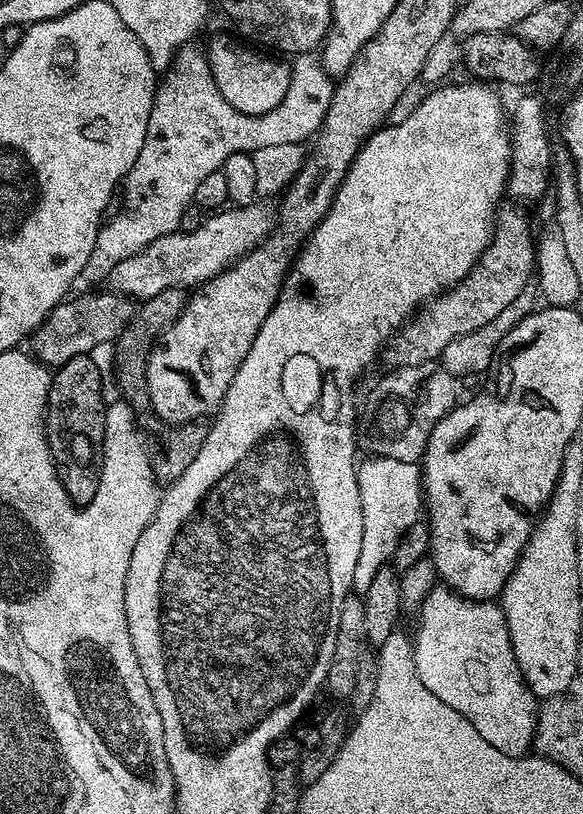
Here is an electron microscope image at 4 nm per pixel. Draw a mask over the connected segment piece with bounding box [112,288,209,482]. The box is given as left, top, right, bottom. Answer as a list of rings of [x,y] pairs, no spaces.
[[[171,288],[162,290],[162,294],[154,294],[154,298],[143,301],[133,311],[132,321],[122,330],[122,334],[114,341],[114,362],[112,372],[116,376],[116,384],[125,401],[131,405],[133,412],[138,417],[138,427],[141,433],[156,432],[147,441],[148,461],[152,467],[157,481],[171,482],[186,474],[186,466],[198,458],[198,450],[208,437],[209,425],[204,422],[193,422],[191,424],[165,424],[163,420],[156,417],[156,413],[150,410],[148,403],[148,391],[144,382],[146,380],[146,362],[148,354],[152,351],[153,344],[159,336],[180,317],[180,311],[186,303],[186,292],[183,288]]]

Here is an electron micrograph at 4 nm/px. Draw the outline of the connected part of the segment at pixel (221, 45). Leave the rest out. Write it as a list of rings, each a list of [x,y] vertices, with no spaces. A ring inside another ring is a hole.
[[[233,33],[230,34],[216,34],[209,44],[206,44],[208,65],[215,85],[218,86],[219,93],[226,98],[226,102],[240,113],[261,116],[284,100],[292,77],[291,65],[261,49],[254,49],[257,47],[245,43]]]

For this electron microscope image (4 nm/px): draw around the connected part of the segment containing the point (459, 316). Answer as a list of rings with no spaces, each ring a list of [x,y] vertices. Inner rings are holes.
[[[501,207],[494,221],[492,240],[470,274],[447,292],[433,296],[399,329],[400,337],[392,348],[395,363],[411,366],[439,361],[442,350],[446,350],[454,338],[462,338],[462,334],[470,334],[498,318],[498,314],[529,287],[528,279],[533,279],[535,266],[536,240],[527,218],[516,208]]]

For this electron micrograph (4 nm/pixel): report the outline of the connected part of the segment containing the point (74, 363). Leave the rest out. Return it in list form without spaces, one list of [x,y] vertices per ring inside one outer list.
[[[91,355],[70,358],[61,368],[52,372],[52,385],[48,391],[48,406],[44,417],[44,426],[48,433],[48,449],[52,451],[52,463],[60,484],[66,490],[72,503],[77,506],[89,504],[100,485],[100,469],[102,467],[102,448],[98,443],[104,439],[104,413],[106,399],[104,388],[100,385],[102,373],[98,370],[95,359]]]

